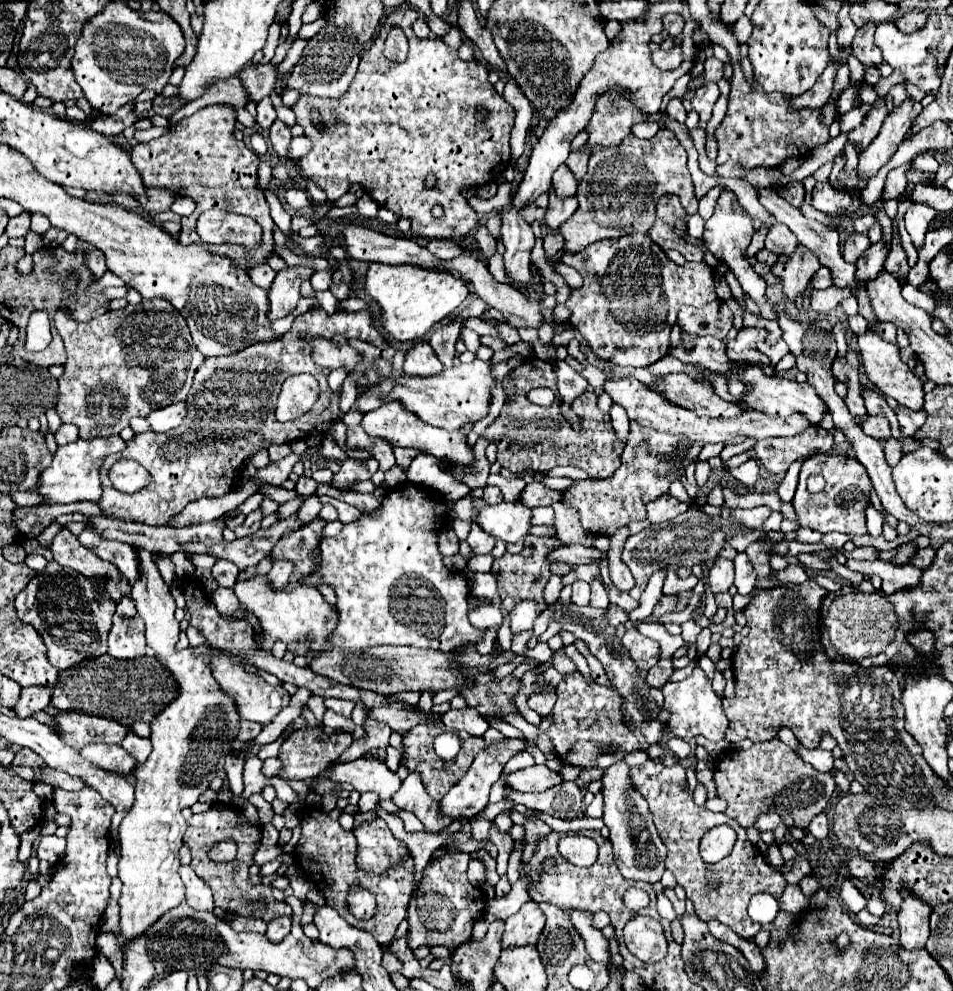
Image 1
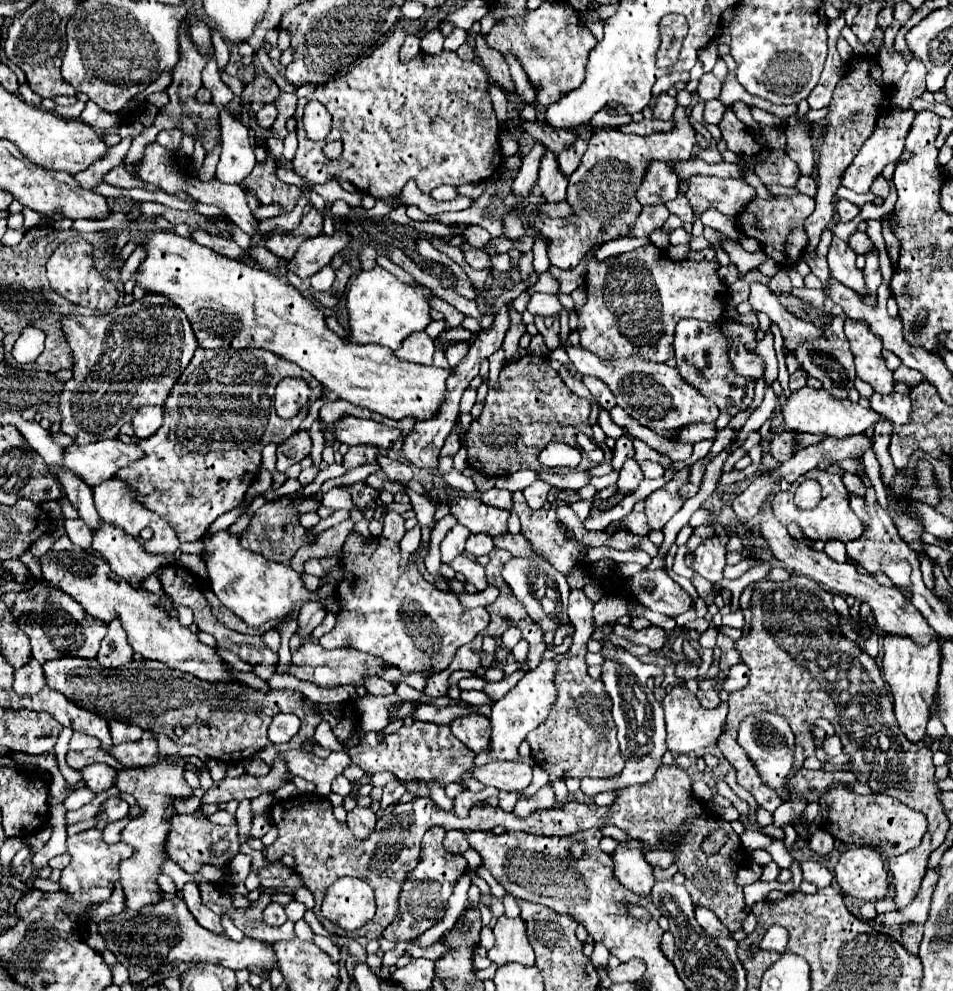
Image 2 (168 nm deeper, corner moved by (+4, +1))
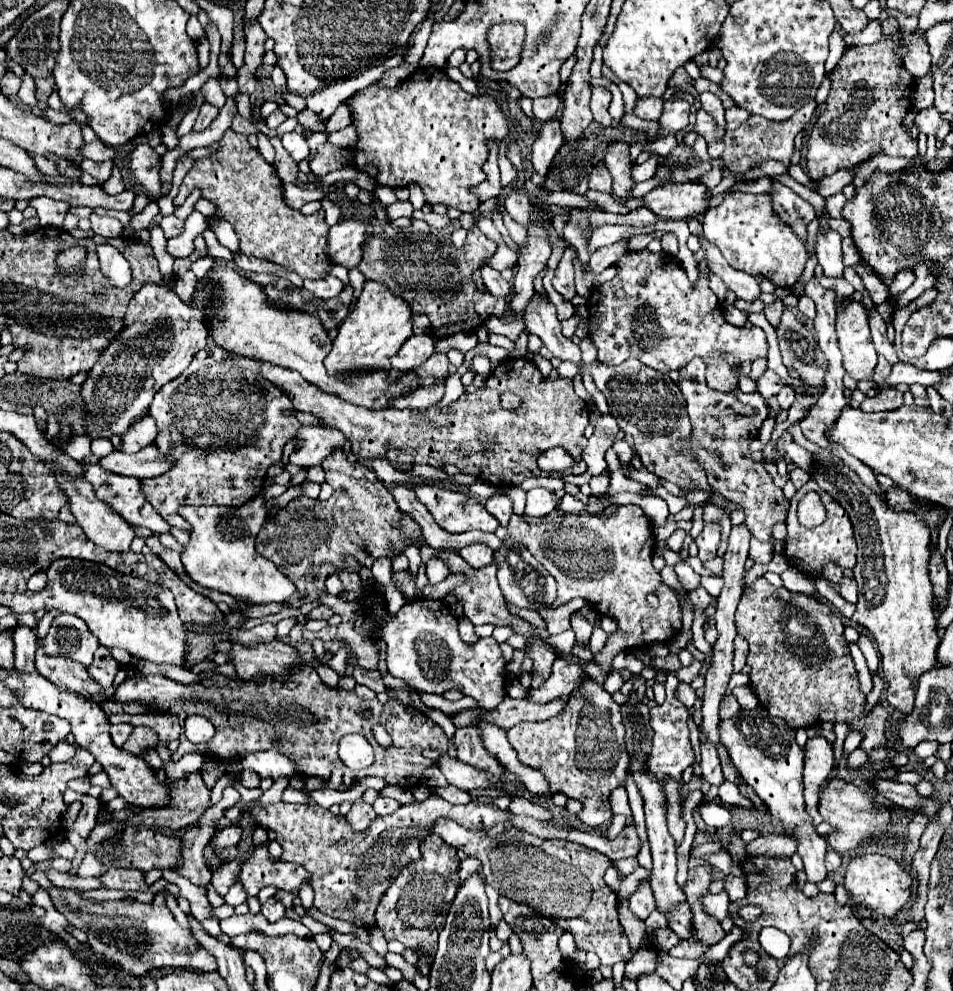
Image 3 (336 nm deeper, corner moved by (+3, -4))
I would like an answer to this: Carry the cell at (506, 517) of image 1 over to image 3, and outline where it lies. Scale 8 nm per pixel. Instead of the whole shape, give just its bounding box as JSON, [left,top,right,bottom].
[413,485,499,533]

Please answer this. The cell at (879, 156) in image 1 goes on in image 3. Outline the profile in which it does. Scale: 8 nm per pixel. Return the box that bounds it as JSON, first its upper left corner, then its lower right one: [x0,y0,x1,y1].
[903,31,931,79]

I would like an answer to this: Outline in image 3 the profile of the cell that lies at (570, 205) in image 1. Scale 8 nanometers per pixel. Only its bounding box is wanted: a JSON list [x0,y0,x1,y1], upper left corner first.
[531,119,563,177]

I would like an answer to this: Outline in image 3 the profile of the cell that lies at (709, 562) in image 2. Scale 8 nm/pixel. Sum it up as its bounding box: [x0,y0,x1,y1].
[697,523,721,561]

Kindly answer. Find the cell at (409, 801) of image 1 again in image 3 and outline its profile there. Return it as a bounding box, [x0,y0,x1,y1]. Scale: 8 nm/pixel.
[375,833,459,951]

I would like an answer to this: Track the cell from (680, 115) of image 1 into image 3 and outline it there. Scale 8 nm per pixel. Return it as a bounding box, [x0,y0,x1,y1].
[635,97,663,119]

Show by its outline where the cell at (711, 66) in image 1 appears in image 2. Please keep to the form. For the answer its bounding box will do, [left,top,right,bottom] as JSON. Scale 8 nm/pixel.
[696,72,722,100]

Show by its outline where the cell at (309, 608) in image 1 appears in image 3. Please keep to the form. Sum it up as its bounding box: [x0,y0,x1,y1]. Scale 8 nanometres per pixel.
[181,495,293,605]

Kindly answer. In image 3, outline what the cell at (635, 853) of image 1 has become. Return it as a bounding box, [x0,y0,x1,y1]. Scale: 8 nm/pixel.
[629,883,655,921]

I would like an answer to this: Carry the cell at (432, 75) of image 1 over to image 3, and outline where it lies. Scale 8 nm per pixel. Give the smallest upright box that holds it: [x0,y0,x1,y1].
[333,67,507,213]

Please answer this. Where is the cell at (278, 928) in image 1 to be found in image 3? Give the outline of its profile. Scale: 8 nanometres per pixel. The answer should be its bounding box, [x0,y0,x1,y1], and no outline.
[261,897,285,923]

